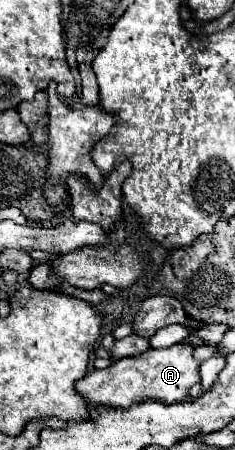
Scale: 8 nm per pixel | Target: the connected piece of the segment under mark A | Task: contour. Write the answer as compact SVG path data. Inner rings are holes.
M178 343L168 349L148 349L140 355L124 357L112 363L108 369L94 369L86 373L76 383L76 393L84 397L86 403L92 405L110 405L110 407L130 407L142 401L160 401L160 403L180 403L188 397L188 389L194 383L200 383L198 367L200 363L192 357L192 347Z

